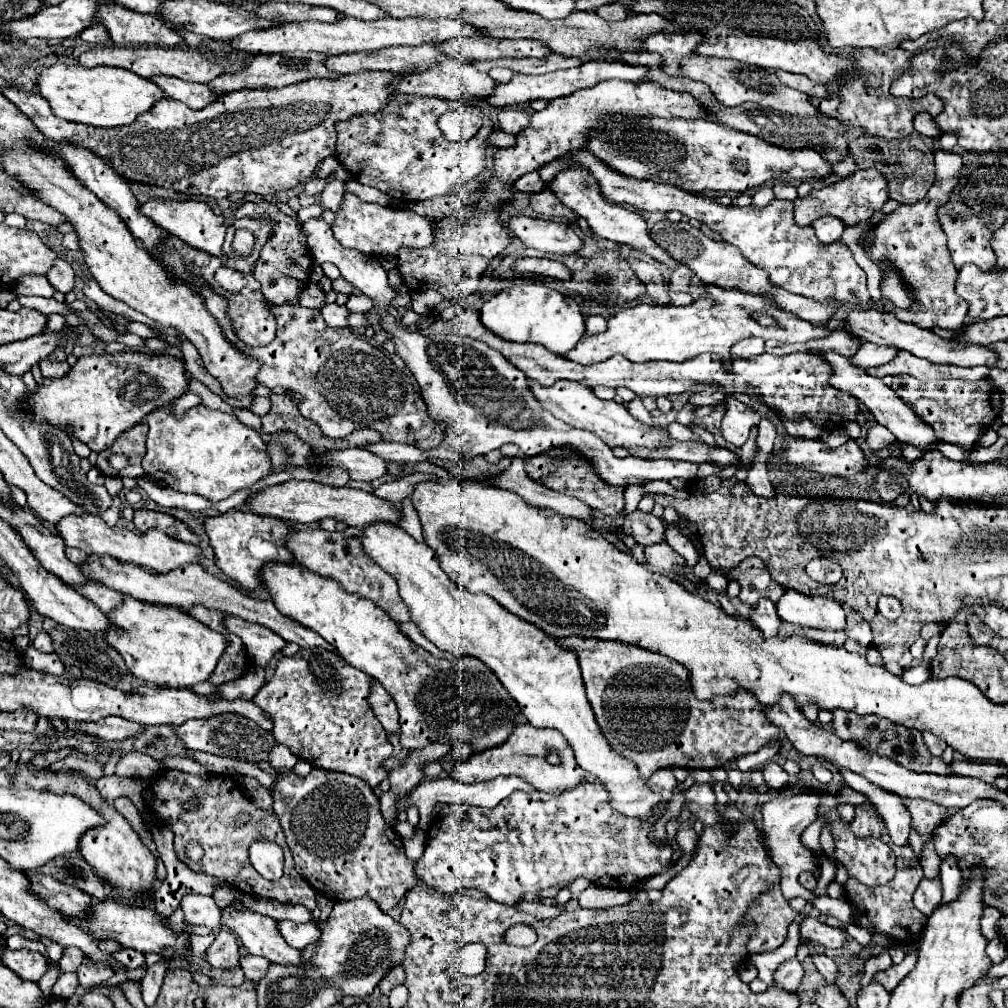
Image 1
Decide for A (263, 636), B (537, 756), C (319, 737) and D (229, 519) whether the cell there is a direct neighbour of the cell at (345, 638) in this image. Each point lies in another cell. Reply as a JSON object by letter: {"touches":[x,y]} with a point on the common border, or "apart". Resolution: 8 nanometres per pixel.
{"A":"apart","B":{"touches":[503,742]},"C":{"touches":[354,666]},"D":{"touches":[260,576]}}

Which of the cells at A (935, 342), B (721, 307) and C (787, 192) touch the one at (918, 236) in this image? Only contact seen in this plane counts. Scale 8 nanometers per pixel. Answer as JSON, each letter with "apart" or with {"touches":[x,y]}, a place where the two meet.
{"A":{"touches":[909,322]},"B":{"touches":[906,281]},"C":"apart"}

